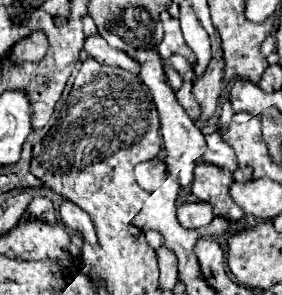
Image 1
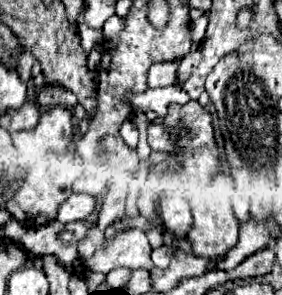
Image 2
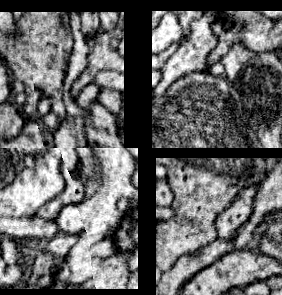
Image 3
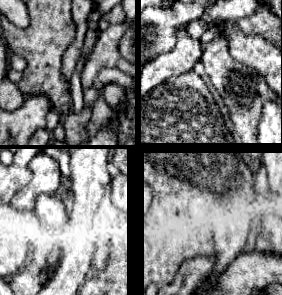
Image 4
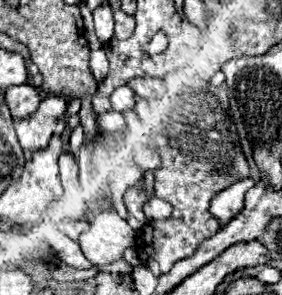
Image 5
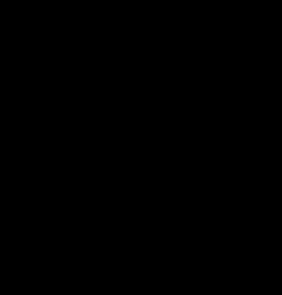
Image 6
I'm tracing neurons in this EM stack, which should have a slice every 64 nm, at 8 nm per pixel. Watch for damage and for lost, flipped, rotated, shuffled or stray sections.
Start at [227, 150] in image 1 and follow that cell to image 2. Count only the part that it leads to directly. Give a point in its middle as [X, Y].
[50, 180]

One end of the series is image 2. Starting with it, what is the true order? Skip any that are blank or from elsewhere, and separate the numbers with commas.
2, 5, 3, 4, 1

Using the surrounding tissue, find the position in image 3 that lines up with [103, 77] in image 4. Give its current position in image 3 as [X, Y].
[93, 76]

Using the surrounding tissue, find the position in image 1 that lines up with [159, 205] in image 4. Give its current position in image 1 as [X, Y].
[124, 182]

